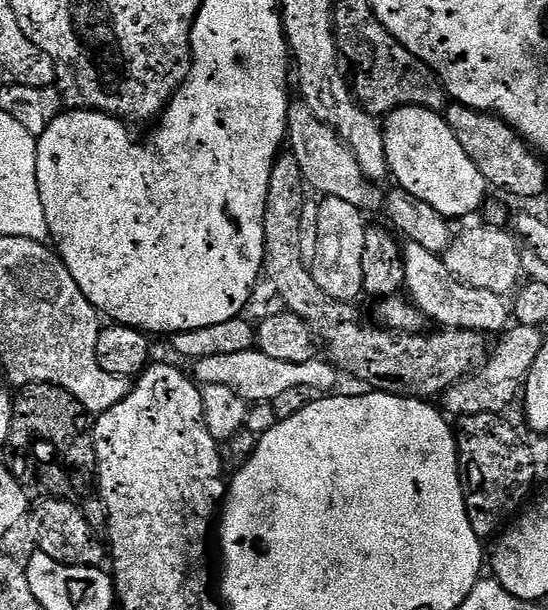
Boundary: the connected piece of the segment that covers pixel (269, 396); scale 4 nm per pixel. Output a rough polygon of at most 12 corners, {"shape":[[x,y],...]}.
{"shape":[[257,348],[195,362],[201,386],[230,387],[243,401],[285,391],[332,391],[327,360],[285,363]]}

